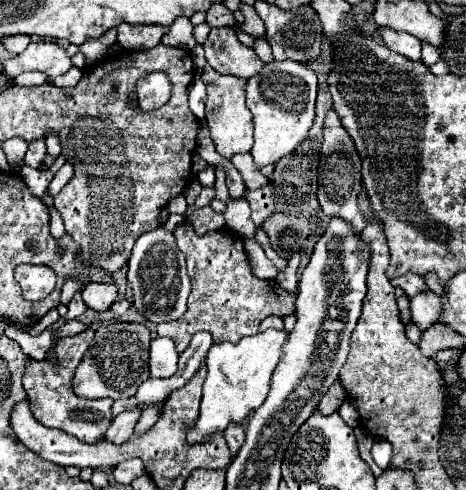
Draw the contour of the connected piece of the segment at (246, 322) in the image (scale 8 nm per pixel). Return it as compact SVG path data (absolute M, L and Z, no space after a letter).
M182 223L174 231L174 237L180 251L186 255L192 293L188 297L188 311L184 317L170 323L158 323L156 333L172 339L178 353L186 351L192 335L198 331L210 331L216 343L238 343L242 337L254 335L264 317L284 317L286 313L294 311L296 293L284 291L276 281L262 281L252 275L240 235L232 233L230 229L198 235L190 223Z

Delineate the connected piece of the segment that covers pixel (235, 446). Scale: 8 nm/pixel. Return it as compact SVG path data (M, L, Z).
M228 425L228 429L224 431L224 437L228 441L228 447L230 447L232 455L236 455L240 445L244 443L244 429L242 429L242 425Z

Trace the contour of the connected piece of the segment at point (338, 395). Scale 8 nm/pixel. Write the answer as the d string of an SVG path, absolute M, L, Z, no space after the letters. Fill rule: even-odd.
M336 381L336 383L334 383L334 387L330 387L330 389L328 389L328 393L322 397L322 401L320 401L318 409L320 409L322 413L334 413L334 411L342 405L342 401L344 401L344 399L346 399L346 393L344 393L344 389L342 389L340 381Z

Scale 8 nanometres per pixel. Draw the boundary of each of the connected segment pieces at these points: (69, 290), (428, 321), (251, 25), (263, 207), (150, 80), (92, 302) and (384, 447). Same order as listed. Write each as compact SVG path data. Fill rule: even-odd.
M66 277L66 283L64 283L64 287L62 287L60 303L68 305L68 301L72 299L72 295L74 295L76 291L80 291L86 283L88 283L88 281L84 281L84 279L80 279L80 277Z
M426 291L424 295L410 299L410 311L412 311L412 321L418 325L420 331L426 331L440 323L440 313L442 313L440 299L432 291Z
M246 3L240 5L240 11L242 11L244 19L246 19L244 25L242 25L242 29L248 35L252 35L252 37L264 37L264 21L258 17L258 13L250 5L246 5Z
M266 185L264 189L249 190L245 188L243 196L250 205L250 219L254 225L262 225L275 209L274 186Z
M152 73L138 81L138 101L142 109L158 109L170 99L170 81L164 73Z
M88 283L82 289L84 303L94 311L106 311L118 299L116 283Z
M383 439L379 441L374 441L371 454L375 463L383 470L387 469L391 458L392 458L393 449L391 444Z

